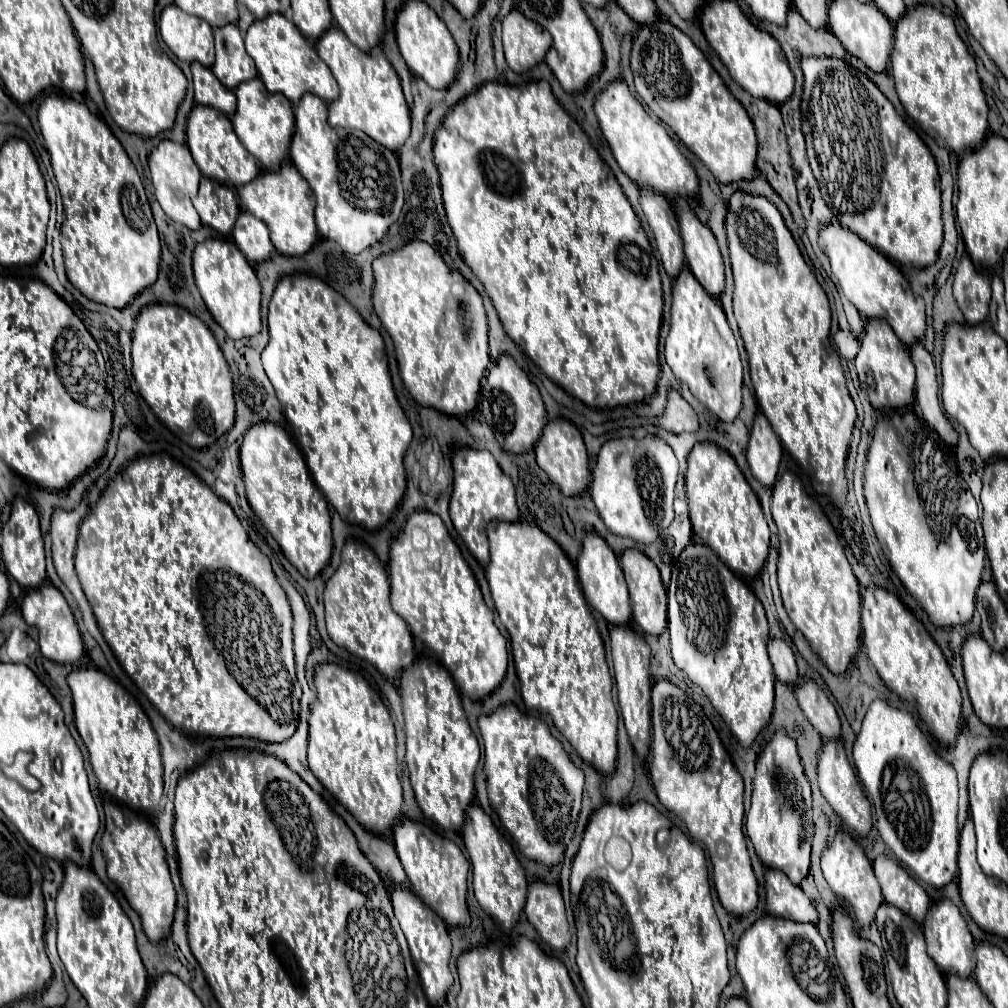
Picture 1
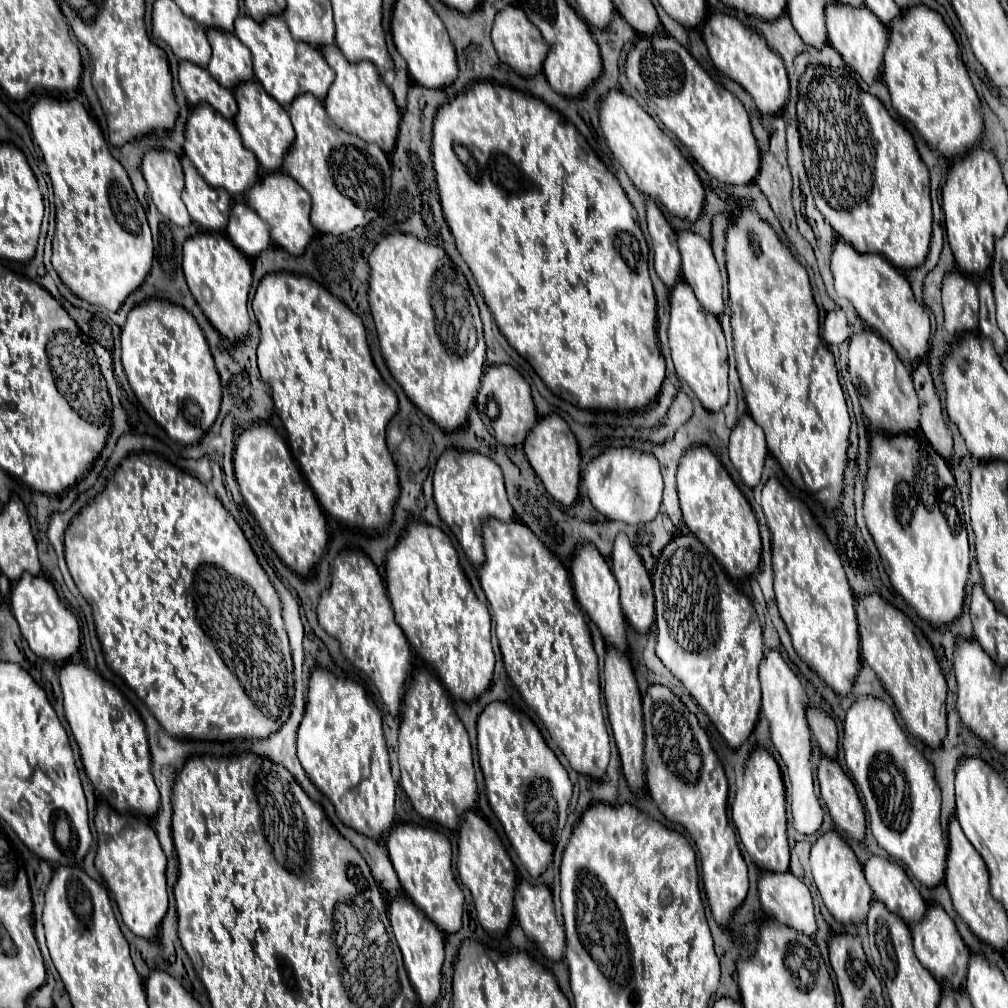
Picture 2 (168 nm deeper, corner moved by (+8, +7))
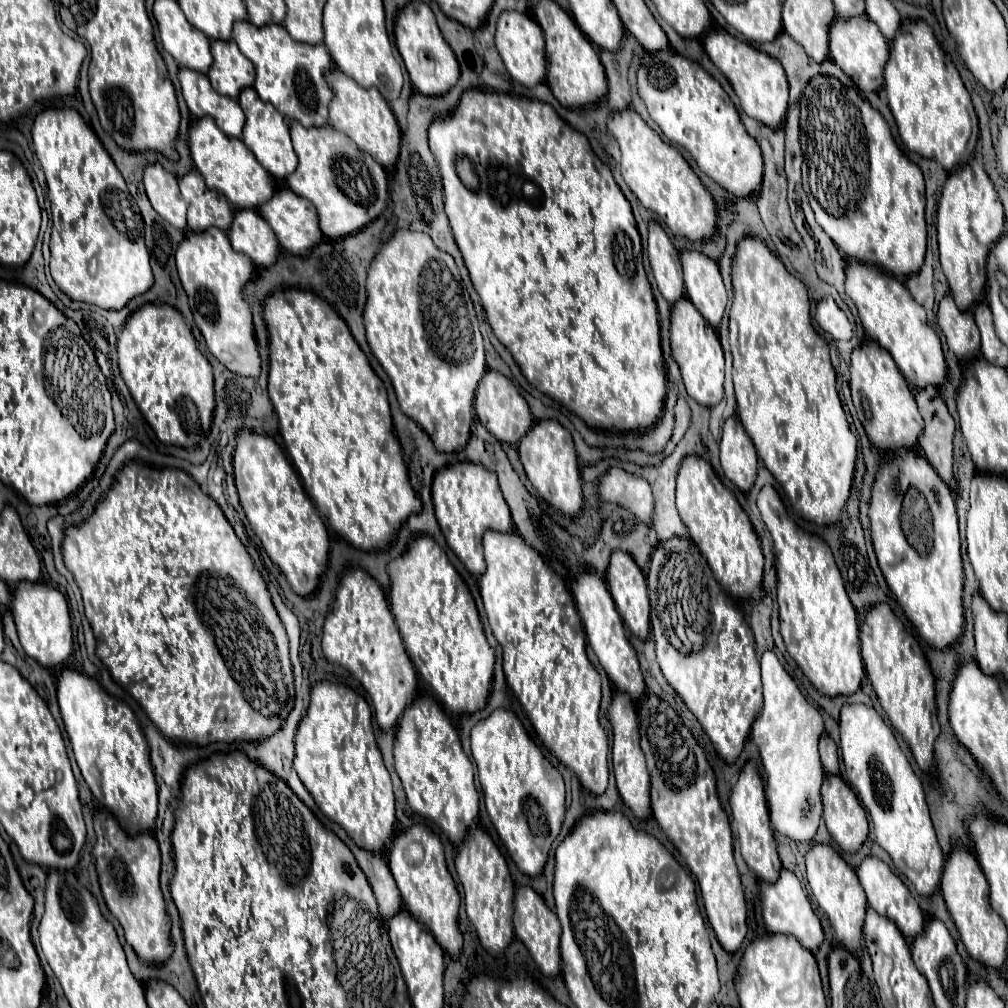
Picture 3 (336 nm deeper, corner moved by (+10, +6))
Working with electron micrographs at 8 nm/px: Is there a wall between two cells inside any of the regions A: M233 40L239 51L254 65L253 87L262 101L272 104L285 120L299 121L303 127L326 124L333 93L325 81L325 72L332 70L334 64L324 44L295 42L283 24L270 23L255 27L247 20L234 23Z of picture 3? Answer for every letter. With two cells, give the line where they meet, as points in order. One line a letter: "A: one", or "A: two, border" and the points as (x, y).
A: one

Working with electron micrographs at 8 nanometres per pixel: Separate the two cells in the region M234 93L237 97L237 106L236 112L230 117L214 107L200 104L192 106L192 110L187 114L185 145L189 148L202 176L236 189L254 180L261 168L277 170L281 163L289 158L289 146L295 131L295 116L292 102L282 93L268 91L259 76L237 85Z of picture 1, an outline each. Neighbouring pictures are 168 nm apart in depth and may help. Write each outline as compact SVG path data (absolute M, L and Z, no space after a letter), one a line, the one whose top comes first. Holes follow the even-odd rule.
M259 76L237 85L234 93L237 106L236 112L233 112L230 118L238 140L256 157L261 168L277 170L281 163L289 158L289 146L294 136L295 116L292 102L282 93L268 91Z
M194 104L187 114L185 145L191 152L202 176L218 181L223 185L239 188L255 179L261 170L259 161L244 148L236 136L231 118L214 107Z

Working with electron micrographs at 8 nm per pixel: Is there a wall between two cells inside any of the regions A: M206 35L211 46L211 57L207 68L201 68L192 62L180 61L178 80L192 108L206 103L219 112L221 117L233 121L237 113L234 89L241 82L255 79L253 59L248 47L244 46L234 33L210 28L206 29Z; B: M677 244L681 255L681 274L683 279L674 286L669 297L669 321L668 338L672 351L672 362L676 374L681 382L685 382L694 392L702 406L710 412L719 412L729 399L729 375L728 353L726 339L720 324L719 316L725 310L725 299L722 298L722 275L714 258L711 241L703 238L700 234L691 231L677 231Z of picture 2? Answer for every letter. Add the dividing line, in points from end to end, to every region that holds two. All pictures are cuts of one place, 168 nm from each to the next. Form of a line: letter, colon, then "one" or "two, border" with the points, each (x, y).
A: two, border (207, 68), (207, 71), (221, 85), (233, 91)
B: two, border (683, 279), (693, 291), (697, 301), (707, 311), (717, 317)

